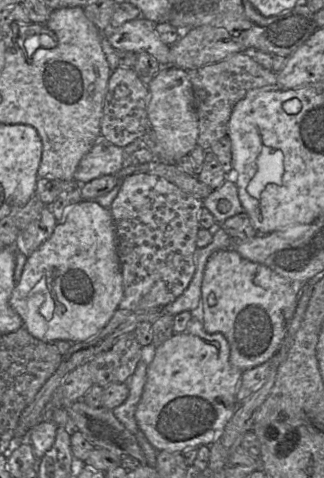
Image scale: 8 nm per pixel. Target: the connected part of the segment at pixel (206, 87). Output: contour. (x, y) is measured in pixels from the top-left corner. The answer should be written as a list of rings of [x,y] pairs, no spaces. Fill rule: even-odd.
[[[246,52],[235,53],[219,62],[189,70],[187,73],[192,84],[198,117],[197,145],[205,151],[227,136],[233,107],[249,90],[277,84],[277,74],[262,67]]]

